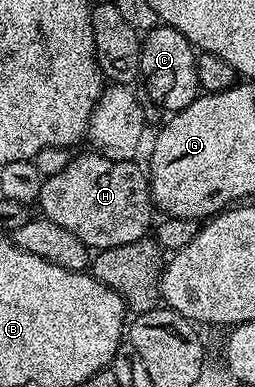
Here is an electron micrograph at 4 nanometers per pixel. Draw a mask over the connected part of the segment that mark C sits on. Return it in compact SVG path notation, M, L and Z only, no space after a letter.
M158 24L143 35L140 44L140 78L150 99L168 112L186 108L201 93L196 71L197 51L178 32L169 26Z

